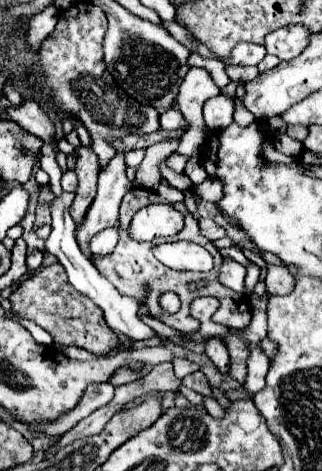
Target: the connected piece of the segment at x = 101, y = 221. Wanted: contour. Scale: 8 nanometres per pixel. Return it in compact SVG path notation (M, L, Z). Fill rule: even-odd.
M117 153L99 173L99 187L97 187L97 197L93 199L91 207L87 209L85 217L81 223L77 223L75 237L85 253L85 257L91 257L89 243L95 233L101 229L117 225L117 213L119 213L119 203L129 191L131 181L127 179L127 163L125 163L125 153Z

